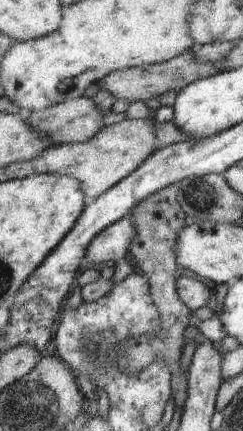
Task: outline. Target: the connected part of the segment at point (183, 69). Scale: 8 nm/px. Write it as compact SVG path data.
M187 50L184 54L175 56L166 62L111 72L106 74L104 78L100 78L96 83L99 87L98 90L104 90L104 92L112 94L115 100L121 99L123 102L130 104L136 102L136 100L145 102L150 98L157 98L160 94L168 92L168 90L177 93L188 84L192 84L194 80L212 76L216 73L215 64L200 64L192 58L192 51Z

